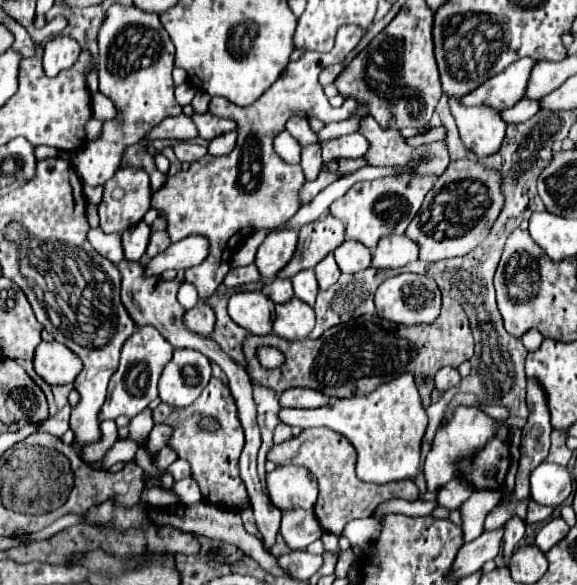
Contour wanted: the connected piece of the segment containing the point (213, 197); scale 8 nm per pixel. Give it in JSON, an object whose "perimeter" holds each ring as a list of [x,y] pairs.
{"perimeter":[[[342,25],[336,33],[336,45],[330,53],[308,51],[302,59],[290,61],[286,73],[254,103],[248,107],[238,107],[224,97],[212,97],[210,113],[218,117],[234,119],[238,125],[238,143],[234,151],[226,157],[204,155],[200,161],[192,163],[188,171],[178,171],[168,177],[164,187],[152,195],[152,207],[158,209],[168,221],[168,235],[172,243],[200,233],[210,239],[210,255],[200,267],[186,271],[186,281],[196,285],[198,297],[208,299],[216,287],[222,283],[230,269],[232,251],[240,241],[264,227],[280,227],[290,221],[302,207],[300,189],[304,185],[304,173],[300,165],[288,165],[274,151],[274,137],[284,131],[286,121],[294,115],[316,117],[324,123],[342,121],[356,113],[356,105],[348,101],[348,107],[330,107],[322,85],[318,83],[318,73],[332,63],[342,63],[348,53],[360,43],[366,29],[358,25]]]}

